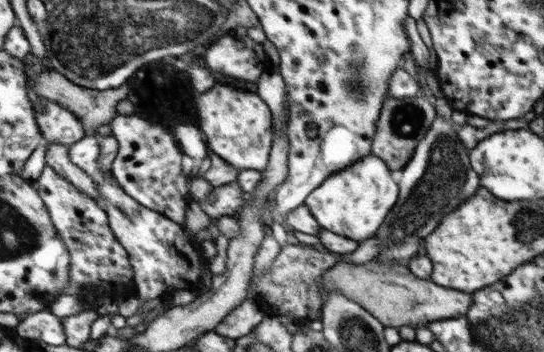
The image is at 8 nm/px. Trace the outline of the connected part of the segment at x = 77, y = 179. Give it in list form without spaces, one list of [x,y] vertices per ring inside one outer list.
[[[52,143],[52,145],[48,144],[45,161],[46,165],[53,167],[58,174],[62,174],[66,179],[75,184],[77,189],[92,198],[96,198],[100,205],[103,205],[103,201],[101,201],[101,197],[97,193],[97,187],[93,183],[93,179],[69,159],[67,146],[56,145],[55,143]]]

